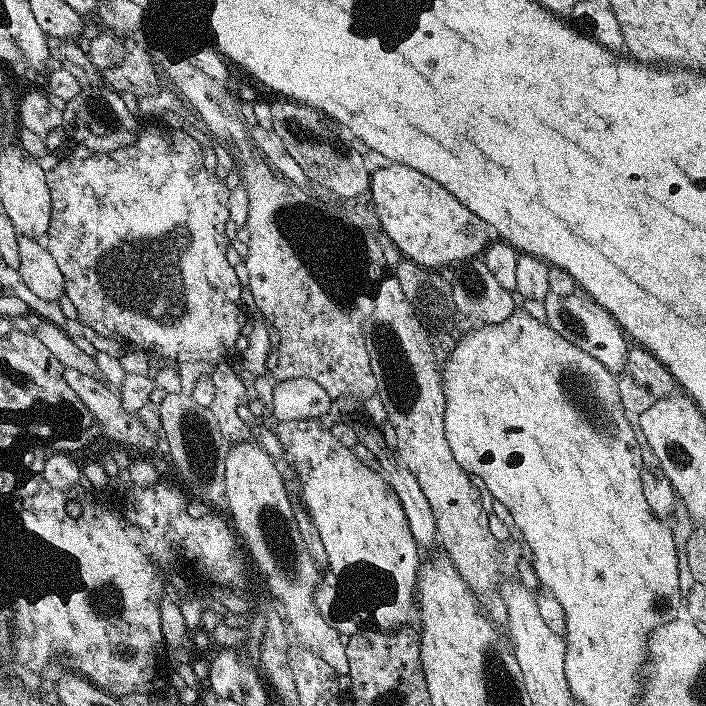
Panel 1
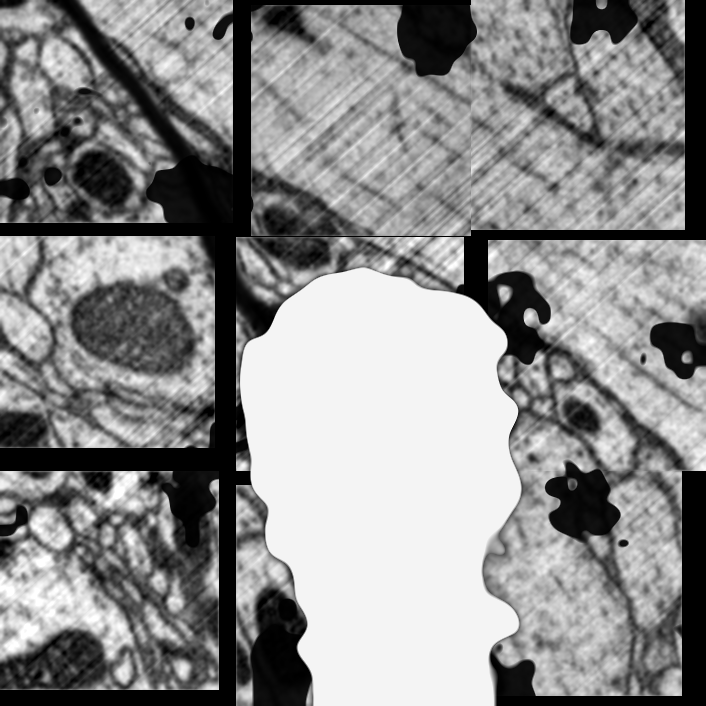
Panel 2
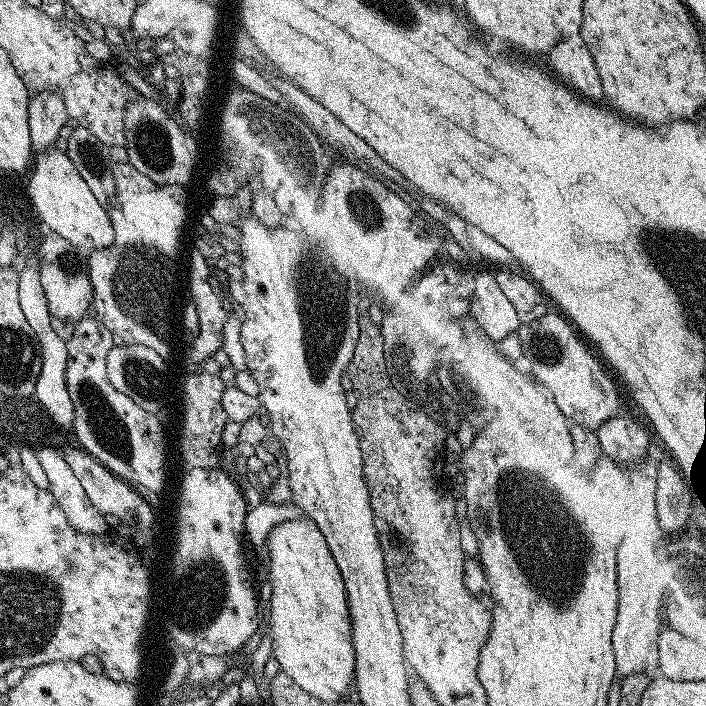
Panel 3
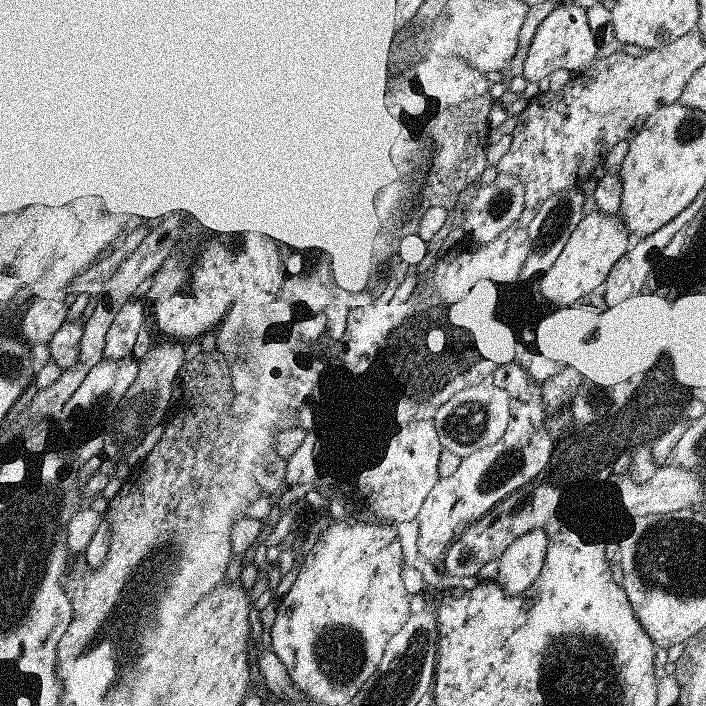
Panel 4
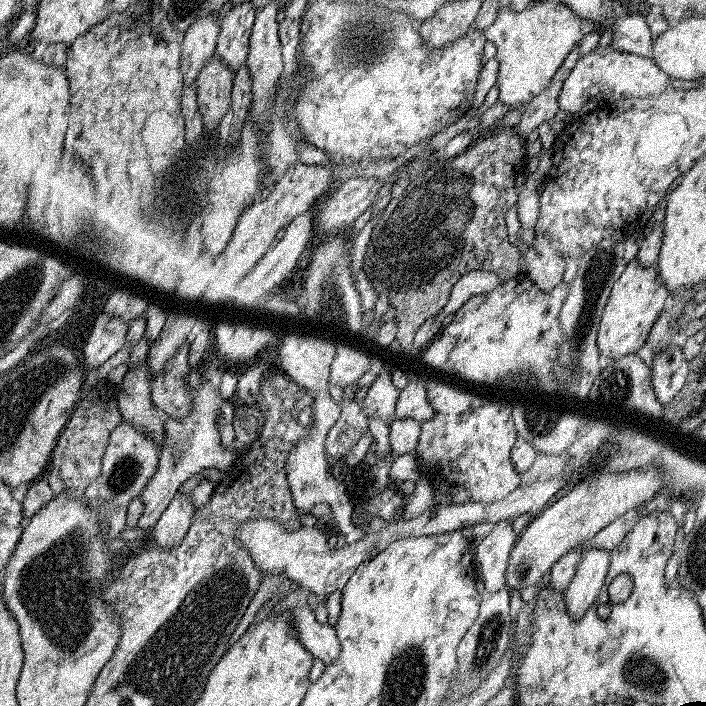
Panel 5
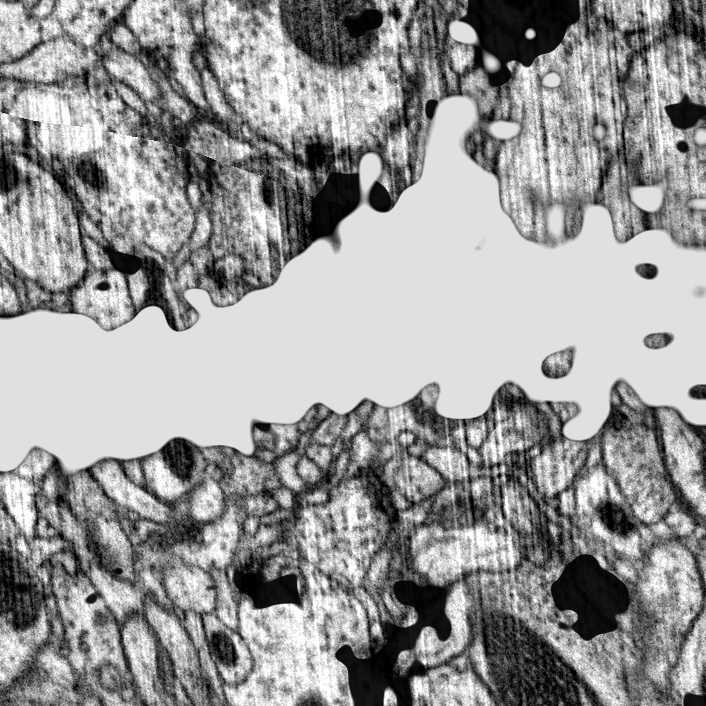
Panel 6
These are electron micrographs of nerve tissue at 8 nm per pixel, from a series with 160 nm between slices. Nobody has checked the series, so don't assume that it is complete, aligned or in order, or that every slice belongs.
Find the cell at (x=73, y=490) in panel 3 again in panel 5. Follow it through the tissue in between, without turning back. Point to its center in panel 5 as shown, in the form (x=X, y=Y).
(x=582, y=592)

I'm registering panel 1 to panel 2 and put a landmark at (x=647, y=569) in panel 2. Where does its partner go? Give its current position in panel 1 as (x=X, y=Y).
(x=694, y=501)

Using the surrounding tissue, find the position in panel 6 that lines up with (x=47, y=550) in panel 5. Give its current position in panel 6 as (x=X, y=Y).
(x=667, y=569)

